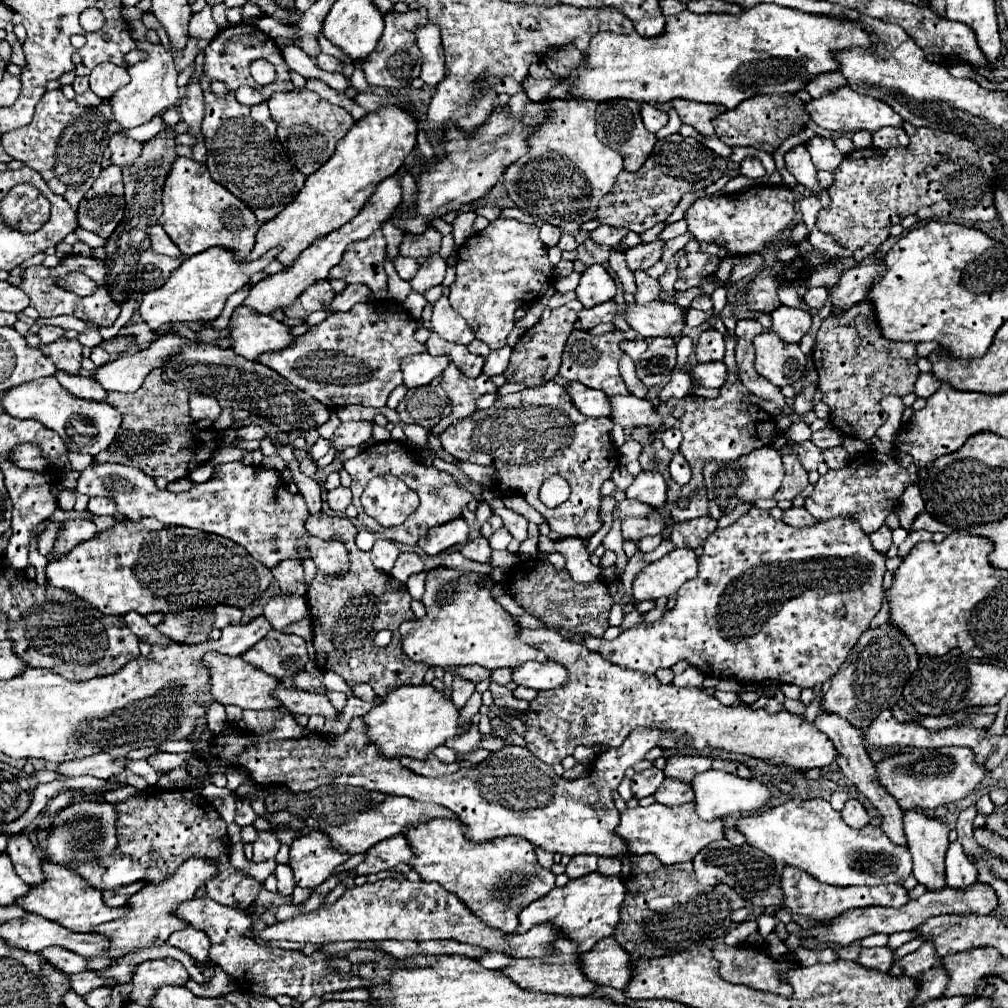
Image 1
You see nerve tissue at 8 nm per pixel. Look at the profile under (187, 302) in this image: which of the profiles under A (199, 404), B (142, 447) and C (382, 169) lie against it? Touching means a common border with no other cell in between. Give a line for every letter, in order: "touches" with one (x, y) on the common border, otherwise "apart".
A: apart
B: apart
C: touches (265, 252)

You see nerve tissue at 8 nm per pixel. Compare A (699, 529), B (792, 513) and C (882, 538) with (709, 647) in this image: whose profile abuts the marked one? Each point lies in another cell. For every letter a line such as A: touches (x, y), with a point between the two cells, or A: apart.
A: touches (708, 535)
B: touches (797, 526)
C: touches (874, 547)

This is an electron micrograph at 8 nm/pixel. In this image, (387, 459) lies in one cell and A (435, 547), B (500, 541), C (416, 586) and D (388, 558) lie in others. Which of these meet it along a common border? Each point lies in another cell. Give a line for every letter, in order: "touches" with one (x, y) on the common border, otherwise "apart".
A: touches (436, 525)
B: apart
C: apart
D: touches (387, 539)

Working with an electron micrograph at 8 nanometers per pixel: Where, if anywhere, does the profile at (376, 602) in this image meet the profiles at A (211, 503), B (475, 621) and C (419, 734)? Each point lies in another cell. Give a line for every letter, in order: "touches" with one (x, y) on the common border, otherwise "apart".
A: touches (343, 572)
B: touches (402, 647)
C: touches (399, 687)

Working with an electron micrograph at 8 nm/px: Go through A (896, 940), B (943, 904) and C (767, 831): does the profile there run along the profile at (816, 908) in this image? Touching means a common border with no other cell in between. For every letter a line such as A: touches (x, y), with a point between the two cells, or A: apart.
A: apart
B: touches (862, 907)
C: touches (840, 885)

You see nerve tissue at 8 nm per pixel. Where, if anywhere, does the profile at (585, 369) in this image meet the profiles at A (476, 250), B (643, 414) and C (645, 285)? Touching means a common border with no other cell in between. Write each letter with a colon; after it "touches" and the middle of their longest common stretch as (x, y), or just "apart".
A: apart
B: touches (620, 394)
C: apart

